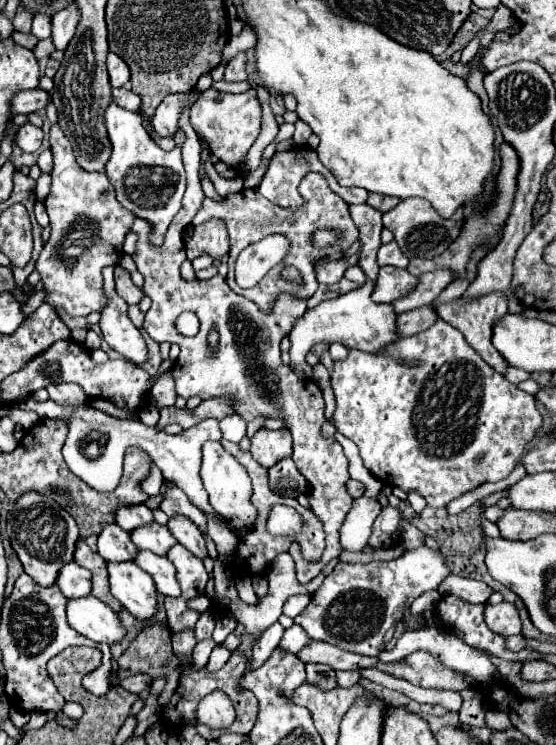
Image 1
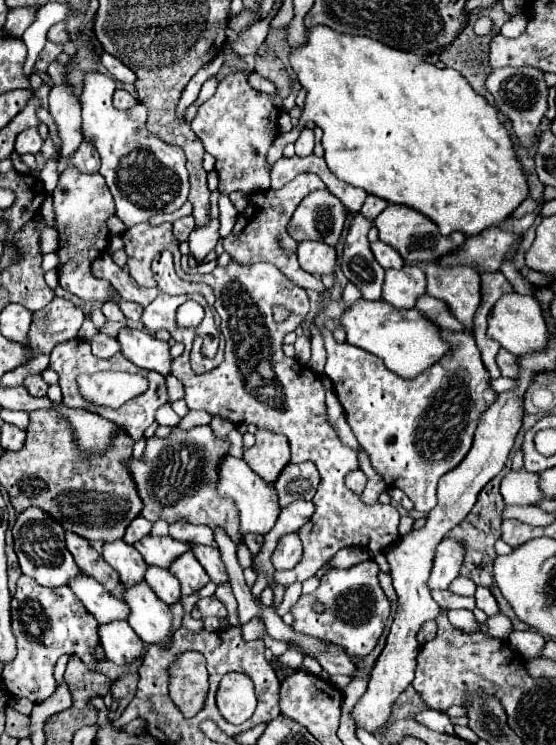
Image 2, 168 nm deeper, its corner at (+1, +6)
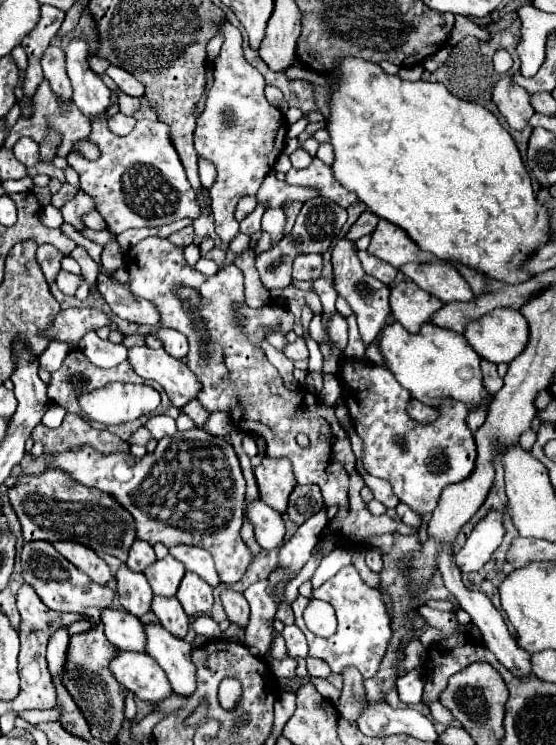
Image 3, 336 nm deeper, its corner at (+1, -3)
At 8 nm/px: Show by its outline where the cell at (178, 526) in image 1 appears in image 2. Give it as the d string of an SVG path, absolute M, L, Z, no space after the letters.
M195 545L195 549L191 549L195 553L195 557L199 559L199 563L205 567L205 571L209 573L211 581L213 583L225 583L229 581L227 579L227 573L225 573L225 565L219 557L219 551L213 549L213 547L205 547L205 545Z

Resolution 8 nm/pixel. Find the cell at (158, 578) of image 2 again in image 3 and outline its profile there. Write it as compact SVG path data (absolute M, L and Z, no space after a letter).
M155 596L151 610L159 618L161 626L169 630L175 638L185 638L189 632L189 618L183 612L183 606L179 606L177 598L163 598Z

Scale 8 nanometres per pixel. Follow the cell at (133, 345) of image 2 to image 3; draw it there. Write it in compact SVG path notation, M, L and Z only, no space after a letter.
M135 346L129 350L129 364L141 378L157 382L175 408L183 408L199 394L199 380L195 374L163 348L151 350L147 346Z

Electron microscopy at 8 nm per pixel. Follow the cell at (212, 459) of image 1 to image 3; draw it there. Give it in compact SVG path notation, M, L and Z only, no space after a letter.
M255 500L247 504L249 520L255 526L255 538L263 550L277 550L285 538L283 518L269 508L263 500Z

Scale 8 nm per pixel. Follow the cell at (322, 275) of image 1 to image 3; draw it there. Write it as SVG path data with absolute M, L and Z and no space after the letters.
M299 254L293 260L293 280L315 280L317 276L321 276L321 268L321 254Z

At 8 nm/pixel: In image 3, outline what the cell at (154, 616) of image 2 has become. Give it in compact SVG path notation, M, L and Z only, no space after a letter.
M149 624L147 632L147 654L157 660L157 664L165 670L173 692L181 696L191 696L197 688L195 666L191 662L191 644L185 640L177 640L163 626Z

